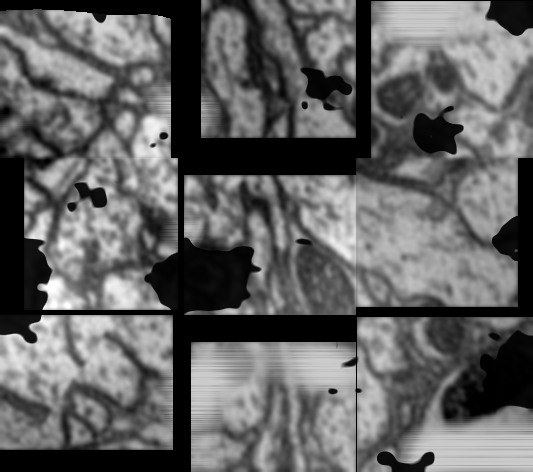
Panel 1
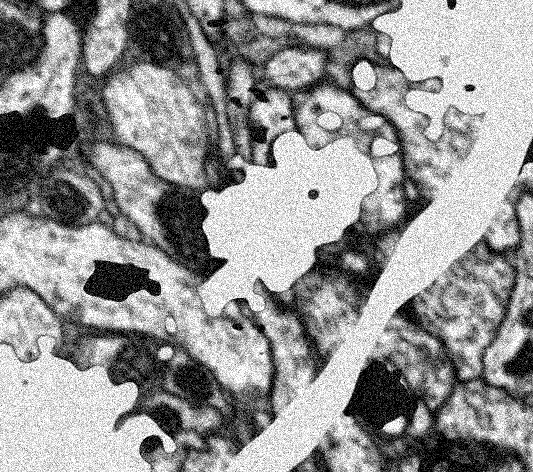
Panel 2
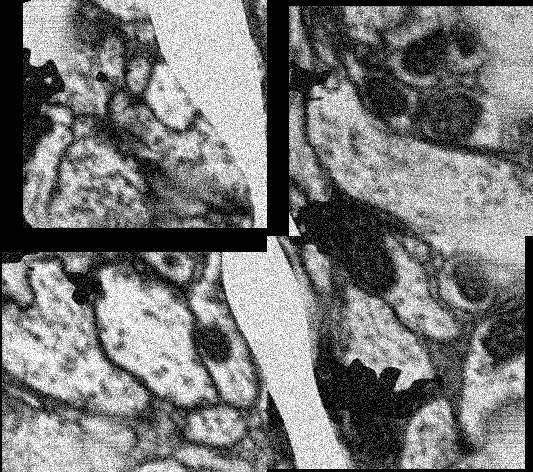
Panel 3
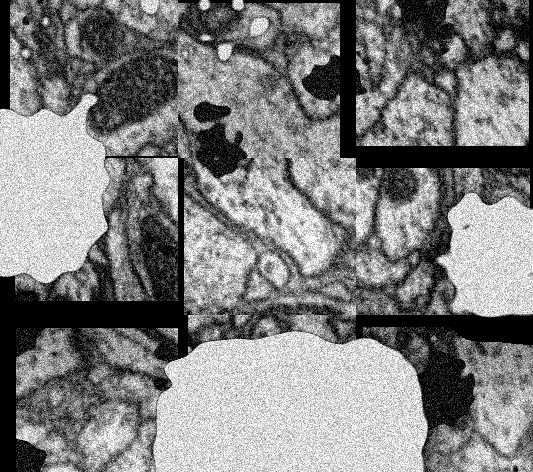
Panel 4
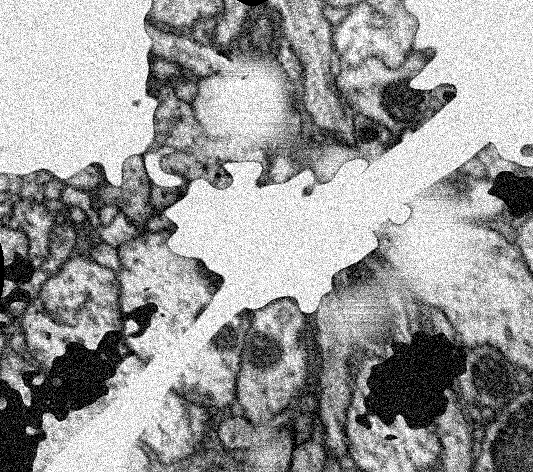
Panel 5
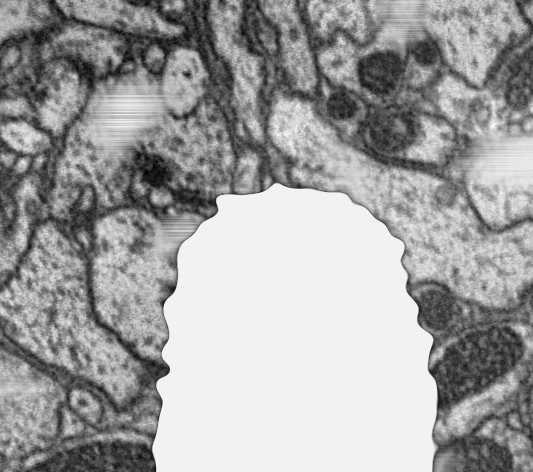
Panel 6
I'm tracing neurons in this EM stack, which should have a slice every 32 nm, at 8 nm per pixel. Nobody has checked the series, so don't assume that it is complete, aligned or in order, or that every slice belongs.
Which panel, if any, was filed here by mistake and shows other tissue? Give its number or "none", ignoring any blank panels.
none

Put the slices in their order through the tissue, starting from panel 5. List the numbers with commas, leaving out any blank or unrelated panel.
5, 4, 6, 1, 2, 3

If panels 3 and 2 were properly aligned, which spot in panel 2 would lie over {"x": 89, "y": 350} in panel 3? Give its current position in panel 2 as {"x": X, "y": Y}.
{"x": 412, "y": 130}

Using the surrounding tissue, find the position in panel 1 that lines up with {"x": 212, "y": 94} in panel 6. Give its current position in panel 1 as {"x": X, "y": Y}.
{"x": 214, "y": 132}

